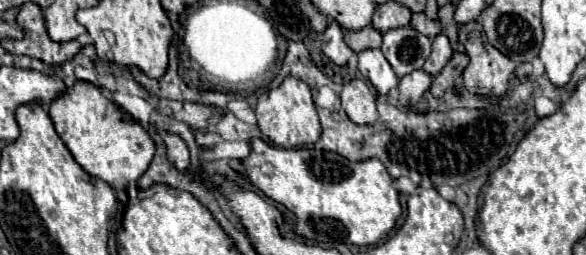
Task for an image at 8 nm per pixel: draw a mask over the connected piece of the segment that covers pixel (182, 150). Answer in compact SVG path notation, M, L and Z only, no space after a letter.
M162 133L162 137L164 137L166 147L168 147L168 159L170 159L170 163L172 163L176 169L180 169L180 171L188 169L188 165L190 165L190 159L188 159L188 157L190 157L190 155L188 155L186 143L184 143L180 137L168 135L168 133Z

